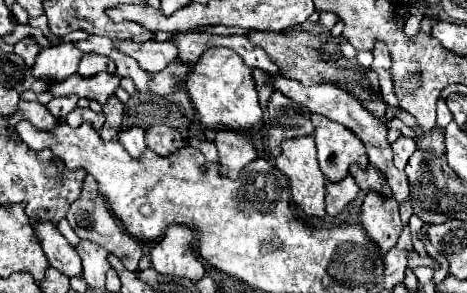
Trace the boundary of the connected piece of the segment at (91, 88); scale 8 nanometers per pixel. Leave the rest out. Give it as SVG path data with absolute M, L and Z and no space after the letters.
M74 74L66 82L58 82L50 86L50 92L54 96L78 94L80 98L88 98L88 100L96 100L98 104L106 104L108 96L112 96L118 86L120 86L120 78L116 74L96 74L90 78L82 78Z

